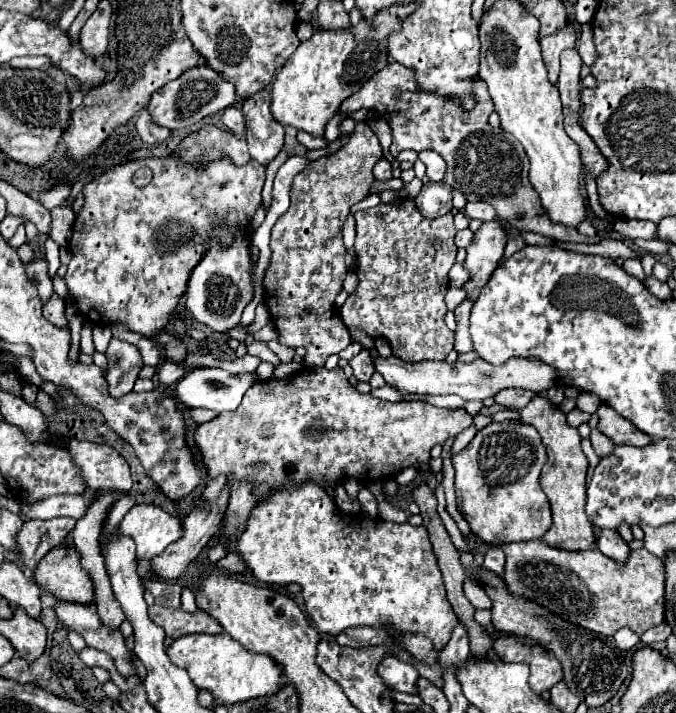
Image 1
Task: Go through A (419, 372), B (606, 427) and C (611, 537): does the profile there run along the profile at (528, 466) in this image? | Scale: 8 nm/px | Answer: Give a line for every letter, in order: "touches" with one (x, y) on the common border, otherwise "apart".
A: apart
B: apart
C: apart

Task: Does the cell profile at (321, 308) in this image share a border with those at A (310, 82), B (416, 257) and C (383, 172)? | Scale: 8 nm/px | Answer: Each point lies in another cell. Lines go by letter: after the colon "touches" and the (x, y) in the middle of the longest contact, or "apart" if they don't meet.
A: apart
B: touches (342, 319)
C: touches (373, 166)

